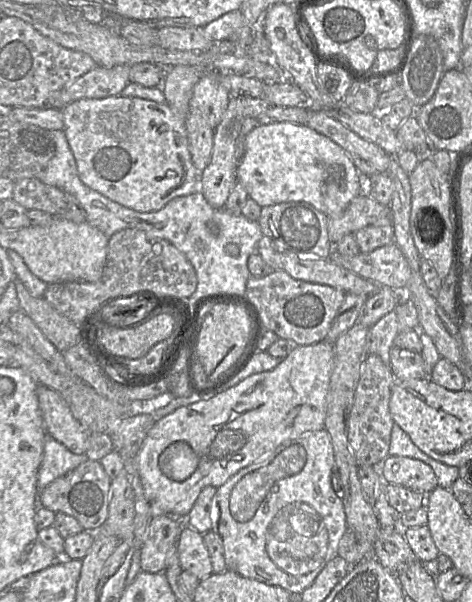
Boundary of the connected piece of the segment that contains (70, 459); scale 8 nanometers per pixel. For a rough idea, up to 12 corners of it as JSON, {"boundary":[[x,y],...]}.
{"boundary":[[47,434],[37,474],[36,508],[46,486],[88,459]]}

